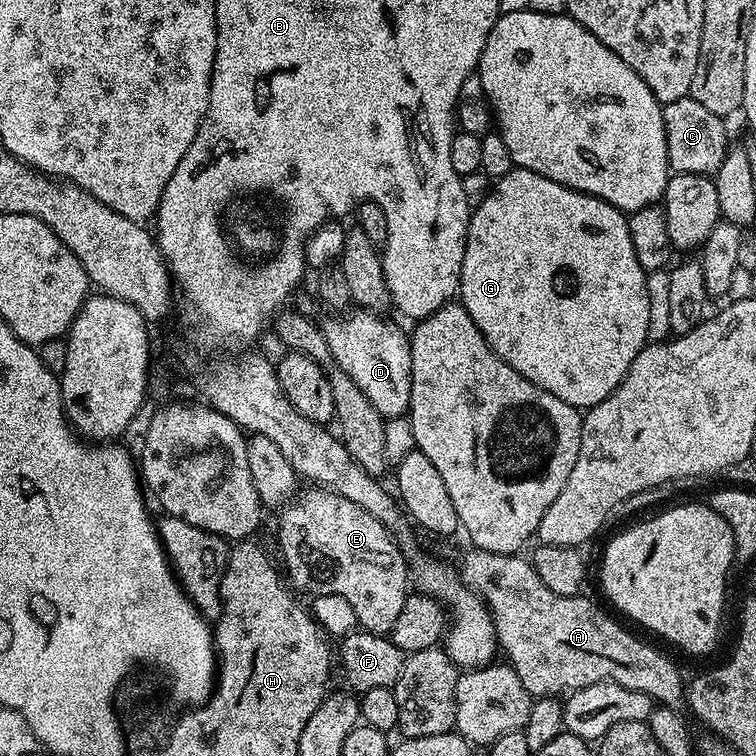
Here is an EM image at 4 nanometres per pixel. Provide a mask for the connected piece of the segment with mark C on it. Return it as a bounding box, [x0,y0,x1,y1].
[663,95,730,177]

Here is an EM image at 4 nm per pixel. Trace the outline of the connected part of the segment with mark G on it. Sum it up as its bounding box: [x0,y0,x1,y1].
[459,167,650,410]

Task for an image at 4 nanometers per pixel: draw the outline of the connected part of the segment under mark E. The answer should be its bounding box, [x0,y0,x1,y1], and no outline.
[279,486,410,633]

